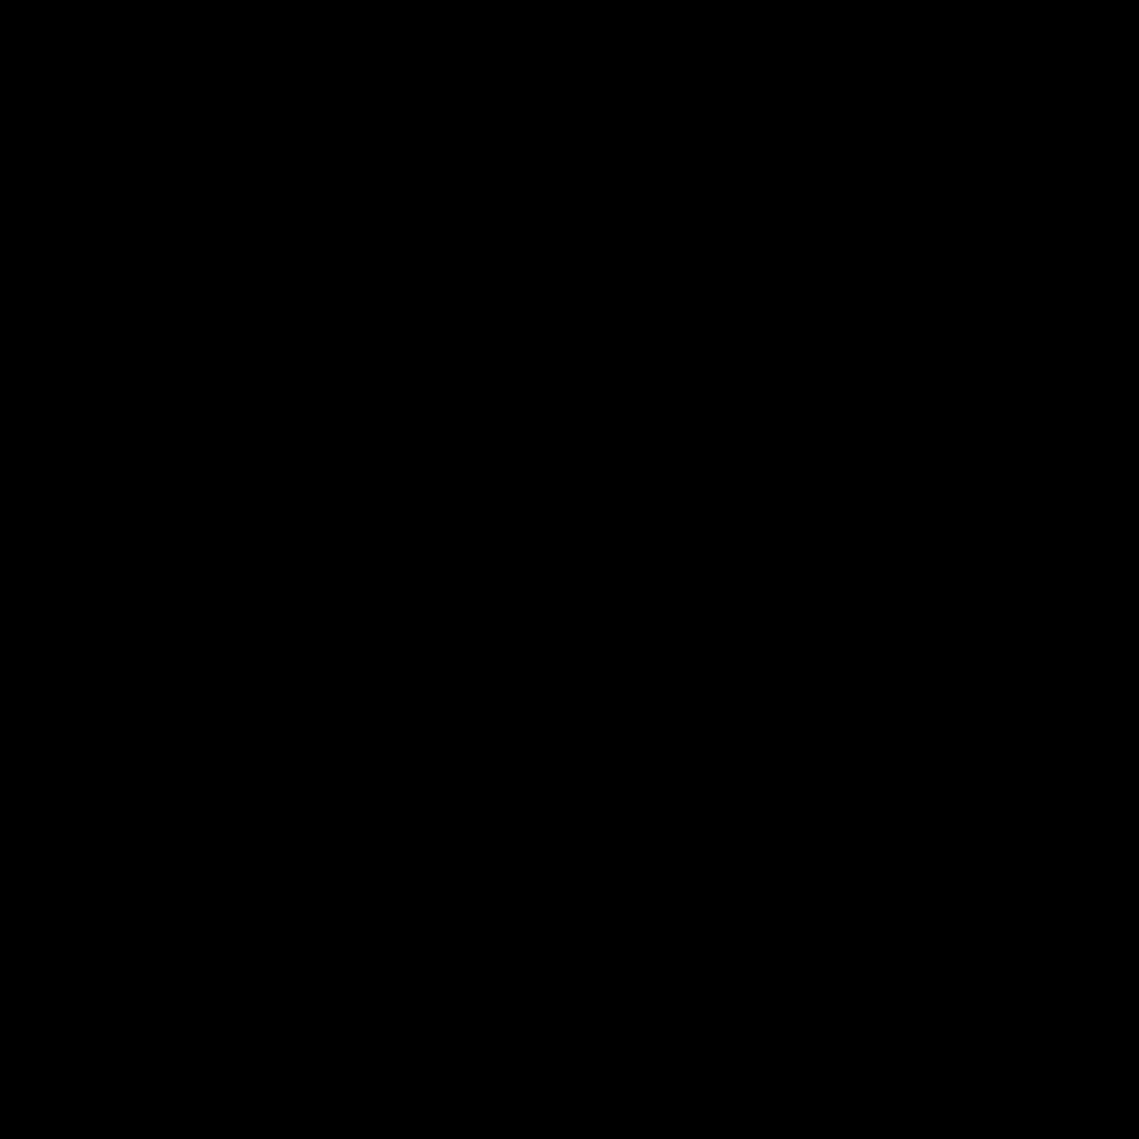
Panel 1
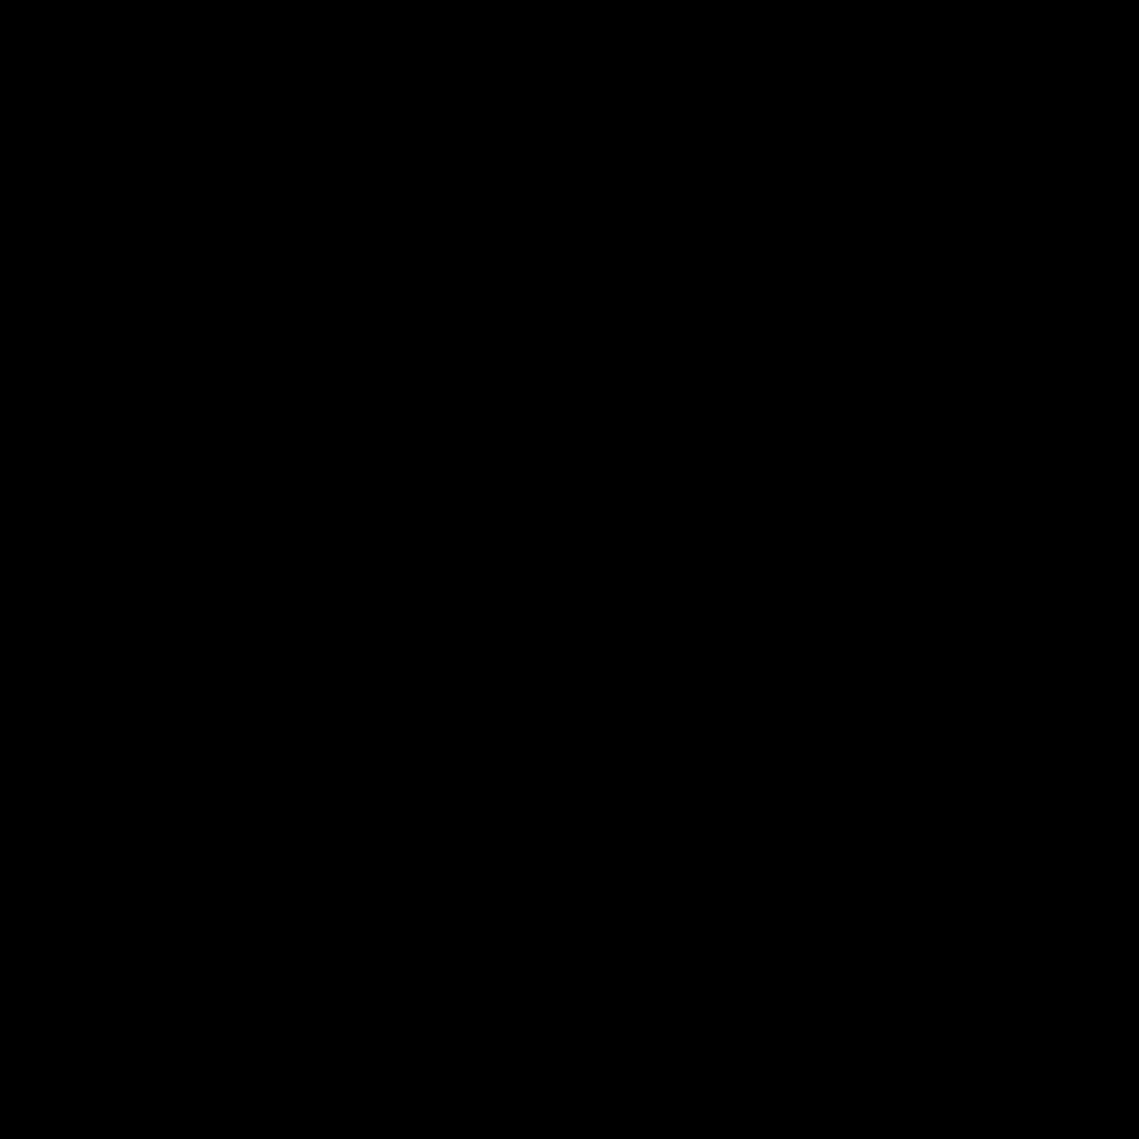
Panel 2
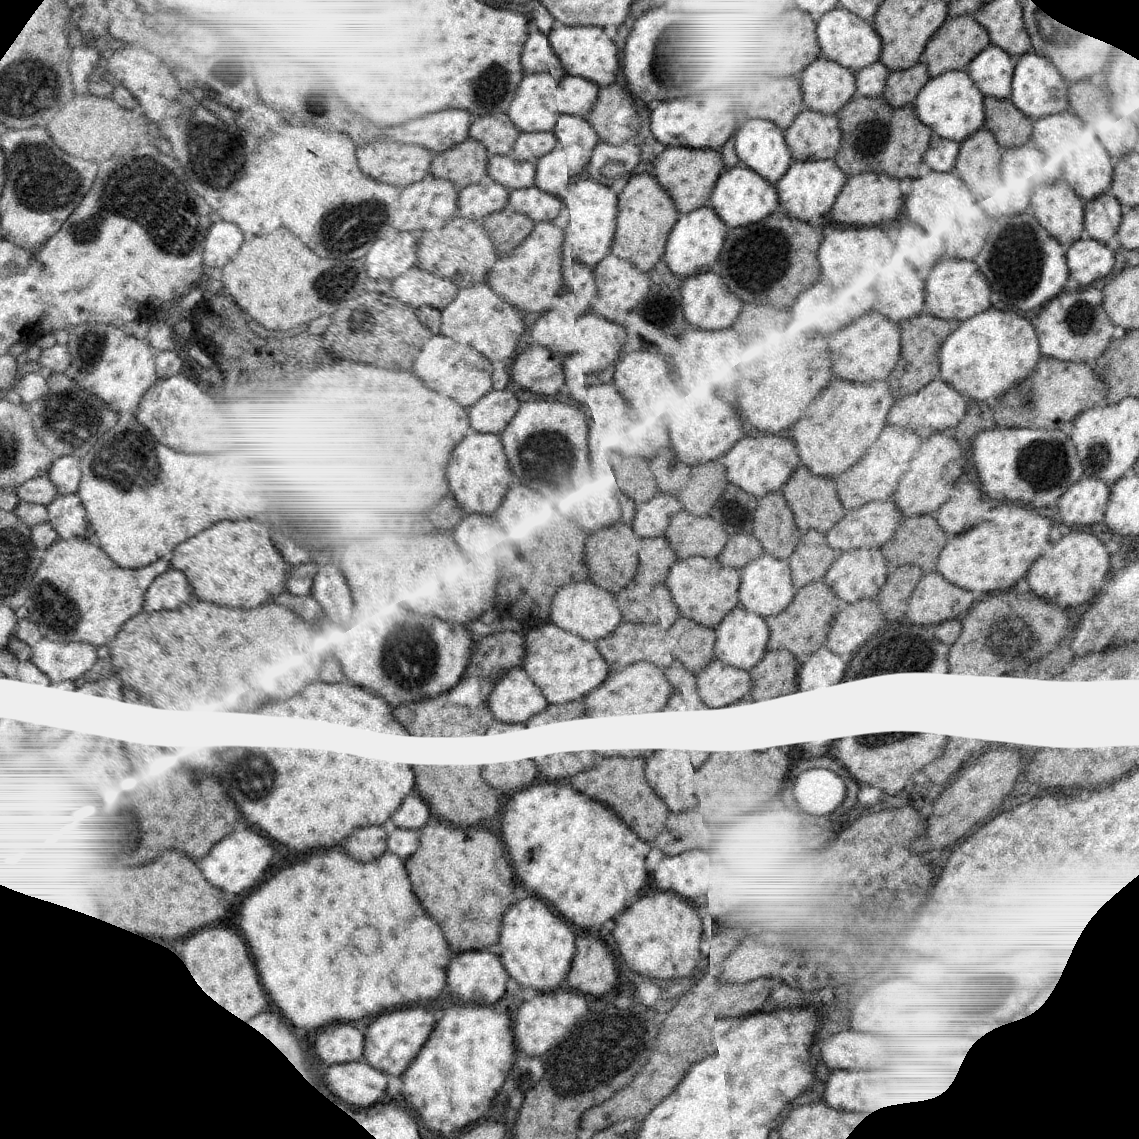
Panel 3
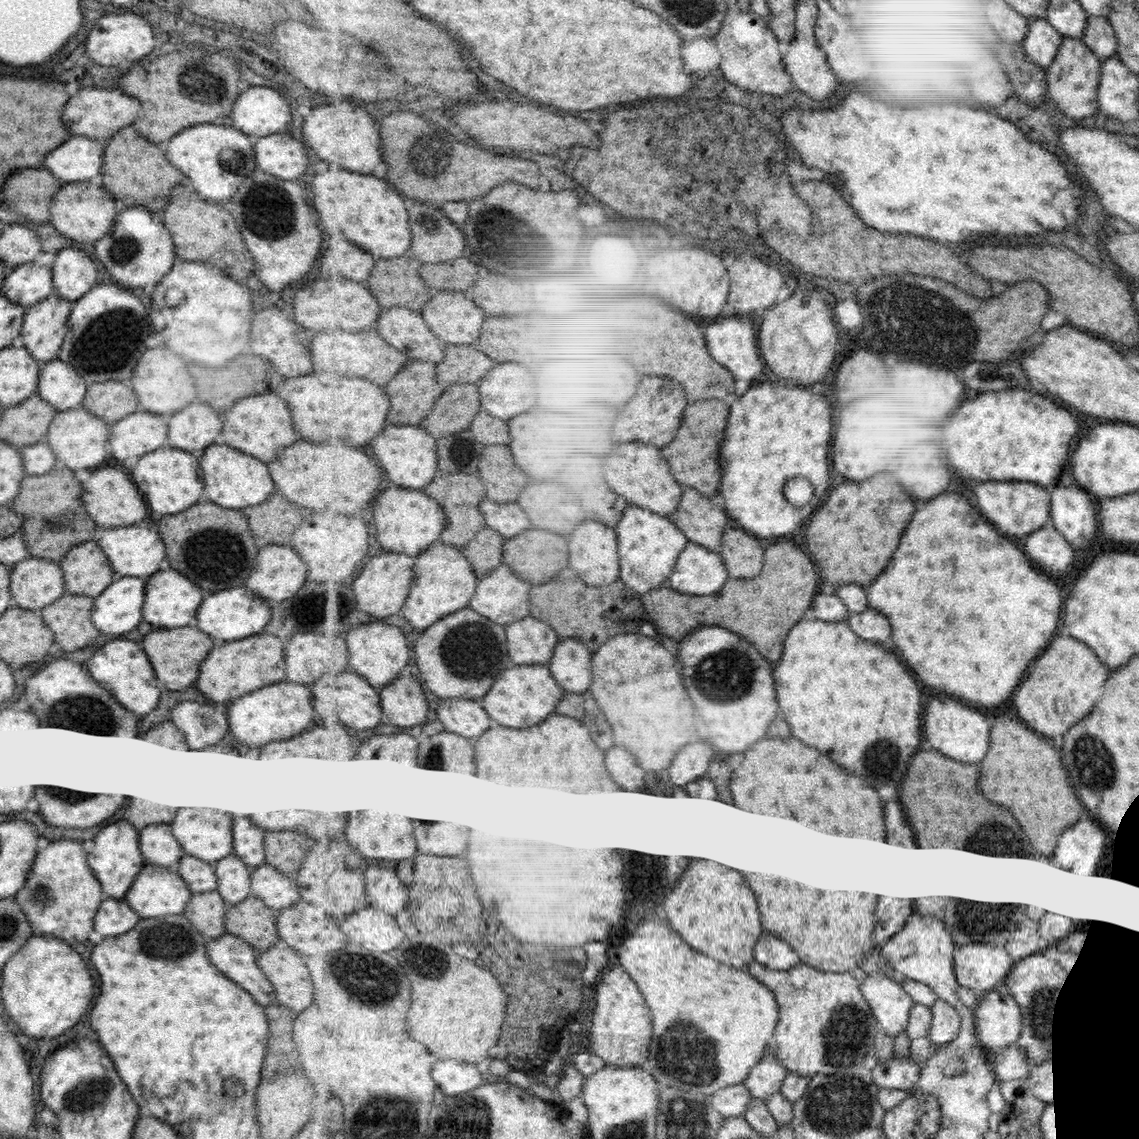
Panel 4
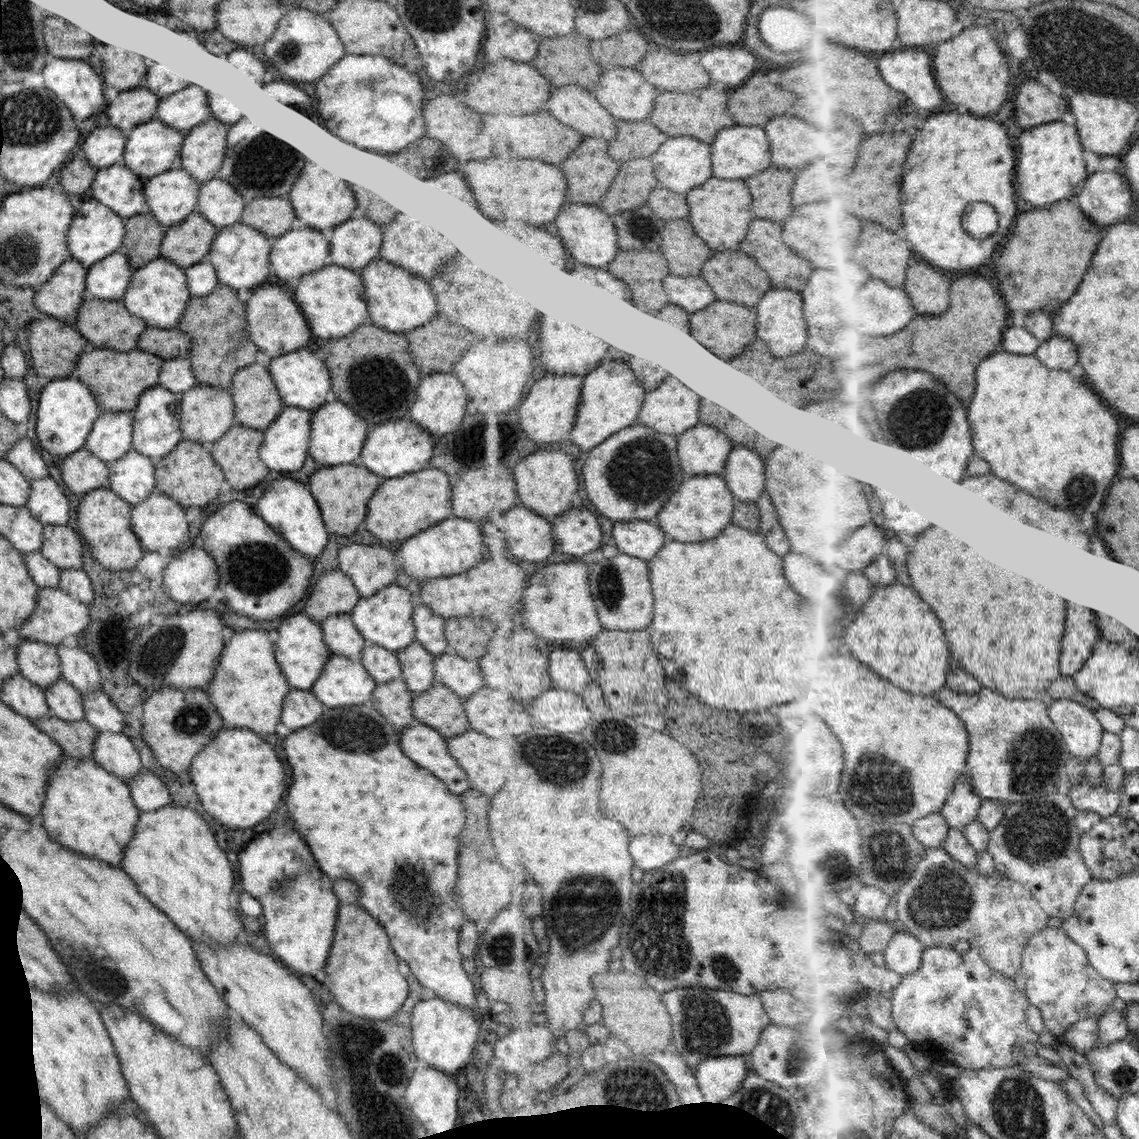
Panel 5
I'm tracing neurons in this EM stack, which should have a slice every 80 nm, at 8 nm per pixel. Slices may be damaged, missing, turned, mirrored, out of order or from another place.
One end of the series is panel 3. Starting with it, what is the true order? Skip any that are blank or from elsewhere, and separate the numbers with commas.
3, 4, 5

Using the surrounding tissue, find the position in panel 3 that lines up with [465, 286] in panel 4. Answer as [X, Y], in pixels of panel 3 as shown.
[876, 603]

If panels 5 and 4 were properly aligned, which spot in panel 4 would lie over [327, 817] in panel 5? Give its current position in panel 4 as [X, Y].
[135, 1027]

